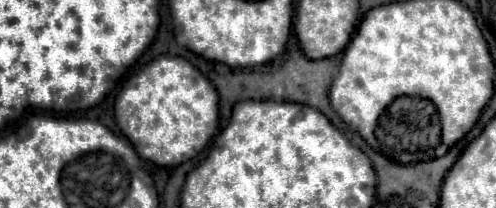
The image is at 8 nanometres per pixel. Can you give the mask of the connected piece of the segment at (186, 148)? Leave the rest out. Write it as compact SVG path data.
M162 55L150 61L144 69L140 69L136 75L132 75L124 83L114 105L114 113L116 113L116 123L120 131L130 139L130 143L134 145L136 153L142 159L148 159L164 167L168 165L176 167L196 157L214 135L218 125L218 93L214 85L190 61L186 61L184 57Z

